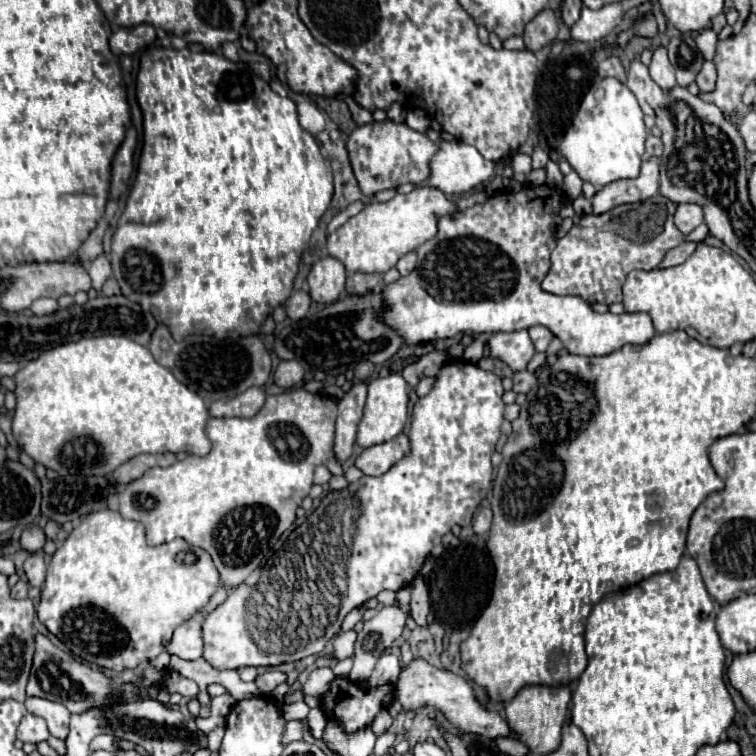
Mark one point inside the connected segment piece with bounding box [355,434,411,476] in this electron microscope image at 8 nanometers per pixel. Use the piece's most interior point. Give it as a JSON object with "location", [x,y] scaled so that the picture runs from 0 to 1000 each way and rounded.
{"location":[497,608]}

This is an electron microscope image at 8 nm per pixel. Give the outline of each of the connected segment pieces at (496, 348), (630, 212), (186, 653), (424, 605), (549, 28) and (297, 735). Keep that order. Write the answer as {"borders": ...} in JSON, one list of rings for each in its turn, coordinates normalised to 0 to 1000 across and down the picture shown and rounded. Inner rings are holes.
{"borders":[[[[697,437],[684,439],[657,439],[644,452],[649,474],[665,476],[679,492],[694,489],[700,476],[705,474],[705,452],[697,442]]],[[[869,257],[843,270],[813,272],[800,283],[771,286],[750,312],[737,317],[737,325],[729,333],[729,357],[716,378],[737,390],[765,390],[779,402],[821,399],[821,378],[835,357],[869,354],[882,331],[906,317],[890,296],[893,275],[893,267]]],[[[253,817],[234,831],[229,847],[221,854],[224,865],[234,865],[245,873],[261,873],[269,865],[269,841],[266,841],[266,820]]],[[[552,762],[544,770],[544,815],[552,823],[552,828],[565,828],[565,815],[570,810],[570,798],[567,780],[563,772],[560,772],[557,762]]],[[[721,11],[697,32],[694,45],[692,45],[692,56],[694,56],[697,66],[710,69],[734,53],[737,40],[739,40],[737,19],[729,11]]],[[[396,952],[380,955],[380,963],[377,963],[377,984],[388,979],[401,979],[401,958]]]]}

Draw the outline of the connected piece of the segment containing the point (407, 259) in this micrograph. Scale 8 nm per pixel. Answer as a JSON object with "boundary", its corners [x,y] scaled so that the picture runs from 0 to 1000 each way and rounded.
{"boundary":[[[541,333],[541,336],[536,336],[528,347],[525,347],[525,357],[530,360],[530,365],[538,365],[546,354],[549,354],[549,347],[552,347],[552,339],[549,339],[549,333]]]}

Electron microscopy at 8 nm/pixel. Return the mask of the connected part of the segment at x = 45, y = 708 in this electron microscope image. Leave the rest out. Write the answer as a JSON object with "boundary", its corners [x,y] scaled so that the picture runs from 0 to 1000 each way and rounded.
{"boundary":[[[36,923],[33,926],[33,937],[54,950],[60,950],[67,974],[86,979],[91,971],[91,950],[94,944],[89,942],[89,937],[83,931],[60,926],[60,923]]]}

